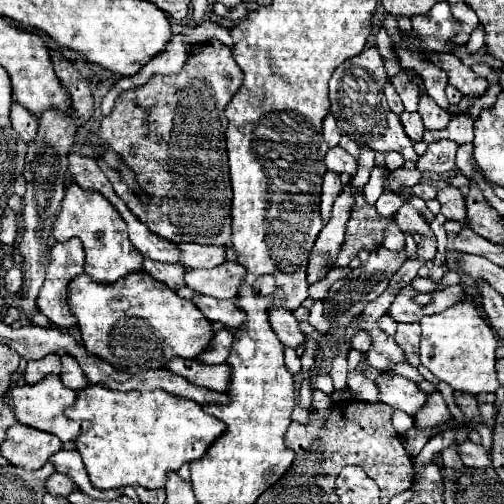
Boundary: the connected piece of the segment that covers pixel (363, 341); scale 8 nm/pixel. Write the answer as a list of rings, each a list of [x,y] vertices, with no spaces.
[[[361,331],[361,333],[357,333],[355,337],[353,337],[353,341],[351,341],[351,347],[353,349],[357,349],[357,351],[361,351],[361,353],[366,354],[371,346],[371,339],[369,339],[369,335],[365,333],[365,331]]]

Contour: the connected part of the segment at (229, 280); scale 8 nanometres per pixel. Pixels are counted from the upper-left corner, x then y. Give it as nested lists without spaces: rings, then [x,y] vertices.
[[[227,261],[221,267],[215,269],[189,269],[185,271],[185,283],[187,287],[199,291],[201,295],[217,297],[235,301],[241,289],[241,283],[245,281],[245,267],[239,263]]]

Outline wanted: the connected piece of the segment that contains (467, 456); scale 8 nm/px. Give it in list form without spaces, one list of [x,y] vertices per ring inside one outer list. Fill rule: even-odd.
[[[469,439],[463,441],[459,447],[459,455],[467,467],[491,467],[491,453],[485,451],[481,443],[471,443]]]

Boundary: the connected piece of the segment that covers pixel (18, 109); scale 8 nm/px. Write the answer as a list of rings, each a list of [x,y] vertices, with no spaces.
[[[13,103],[11,107],[11,127],[21,135],[25,143],[31,143],[37,135],[37,119],[19,103]]]

